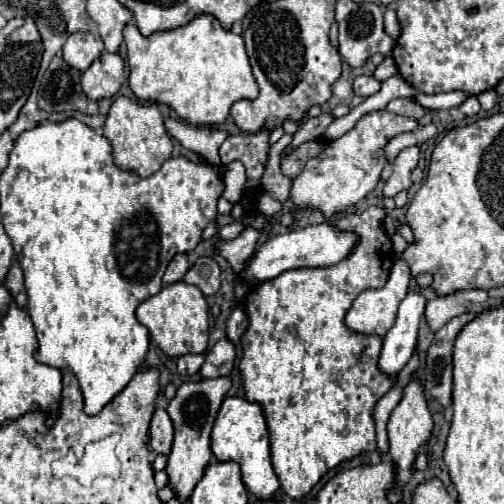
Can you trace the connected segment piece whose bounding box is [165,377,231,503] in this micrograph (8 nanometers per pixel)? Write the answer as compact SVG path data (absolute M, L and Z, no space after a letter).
M217 377L217 379L201 379L201 381L189 381L183 383L177 389L177 395L169 401L167 413L175 425L175 441L171 455L167 457L165 471L169 473L169 485L177 491L177 499L185 503L199 483L199 477L203 477L203 469L213 461L209 437L215 423L215 417L219 413L219 405L223 403L223 397L231 389L231 377Z

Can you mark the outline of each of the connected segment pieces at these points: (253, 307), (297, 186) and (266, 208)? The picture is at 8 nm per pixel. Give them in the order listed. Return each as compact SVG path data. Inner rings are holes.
M367 207L365 211L361 213L345 213L345 215L339 215L339 219L329 219L327 223L341 229L341 231L351 231L357 235L357 241L353 245L353 251L349 253L349 257L345 257L343 261L331 265L331 267L315 267L315 269L294 269L281 273L279 277L271 279L271 281L265 281L265 283L259 283L255 287L251 287L243 299L243 309L249 317L249 327L247 331L243 333L241 337L241 345L243 345L243 355L241 355L241 363L239 363L239 371L241 371L241 381L243 381L243 387L245 387L245 399L251 401L251 403L257 403L261 405L263 413L265 413L265 421L267 421L267 429L269 429L269 443L271 443L271 461L273 461L273 469L279 477L279 483L281 483L281 489L285 495L293 497L293 499L301 499L305 497L313 485L319 483L319 479L329 471L329 469L335 469L339 467L341 463L361 455L361 453L371 453L375 451L375 419L373 419L373 409L377 405L377 401L397 383L397 377L395 375L387 375L383 371L379 371L377 367L377 361L379 361L379 353L383 349L383 337L377 337L377 335L363 335L363 333L355 333L353 329L349 329L345 325L345 315L347 311L351 309L351 303L355 301L355 297L369 289L369 287L383 287L389 273L391 273L391 267L395 263L395 253L393 253L393 243L391 243L391 237L385 233L385 227L383 227L383 219L387 217L385 209L383 207Z
M373 111L363 115L357 125L345 133L343 137L331 141L317 157L309 159L301 171L301 175L293 181L291 199L297 207L313 207L319 209L325 217L331 217L345 207L357 205L365 199L371 191L375 191L381 171L387 165L387 155L383 147L387 141L395 139L401 133L415 131L419 125L415 119L407 119L395 113L381 113Z
M261 193L261 197L257 199L257 207L261 209L263 215L279 215L281 209L283 209L283 205L281 205L279 201L271 199L271 197L265 195L265 193ZM259 205L261 205L261 207L259 207Z

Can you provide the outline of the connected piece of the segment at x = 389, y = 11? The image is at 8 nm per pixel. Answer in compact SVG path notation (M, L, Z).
M387 7L385 9L385 33L391 37L391 39L397 39L401 29L399 29L399 21L397 21L397 15L395 15L395 9L393 7Z

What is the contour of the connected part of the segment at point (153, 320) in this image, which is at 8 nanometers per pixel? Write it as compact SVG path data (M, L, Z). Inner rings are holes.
M177 281L175 285L163 287L157 295L145 299L137 307L137 319L151 333L151 339L159 345L159 349L169 357L181 357L187 353L205 353L209 341L209 307L205 295L195 289L195 285L187 285L185 281Z

